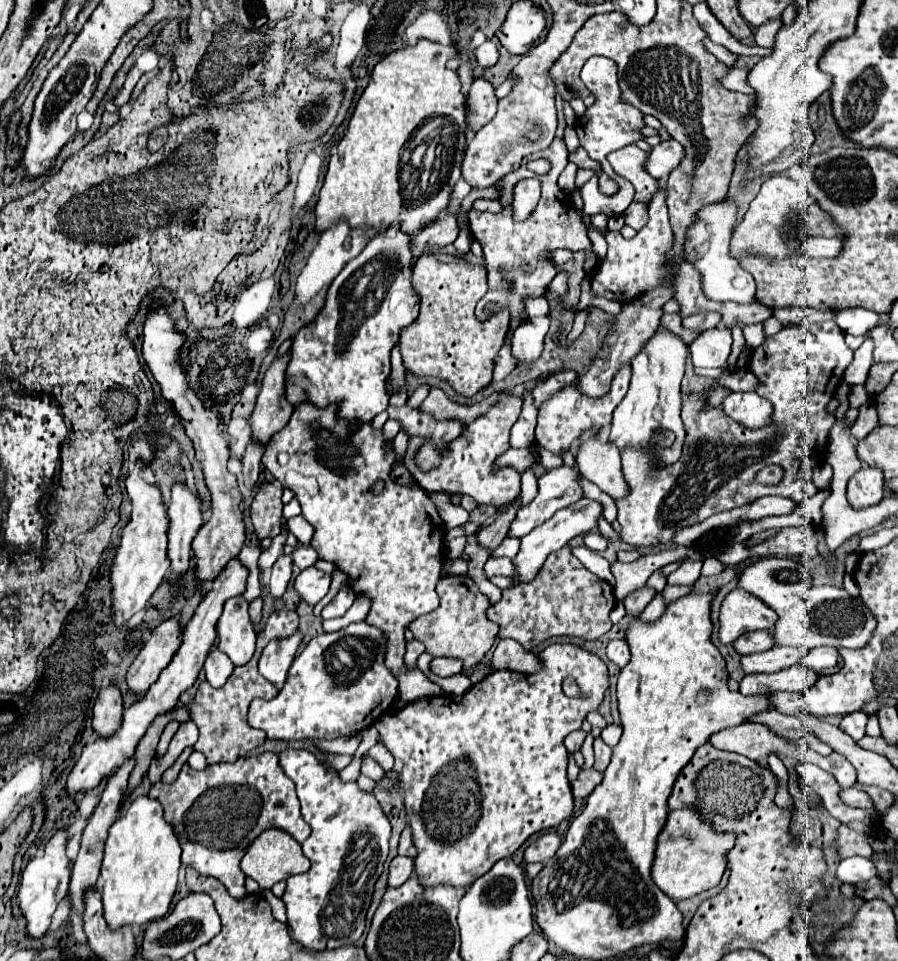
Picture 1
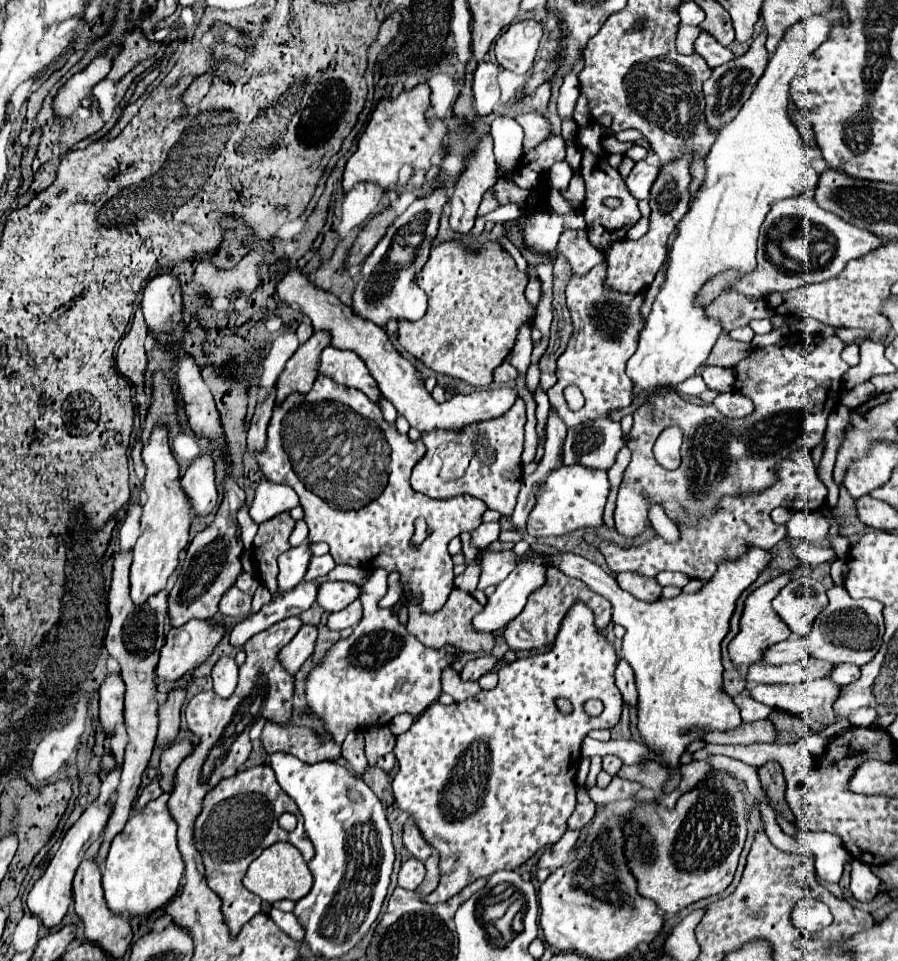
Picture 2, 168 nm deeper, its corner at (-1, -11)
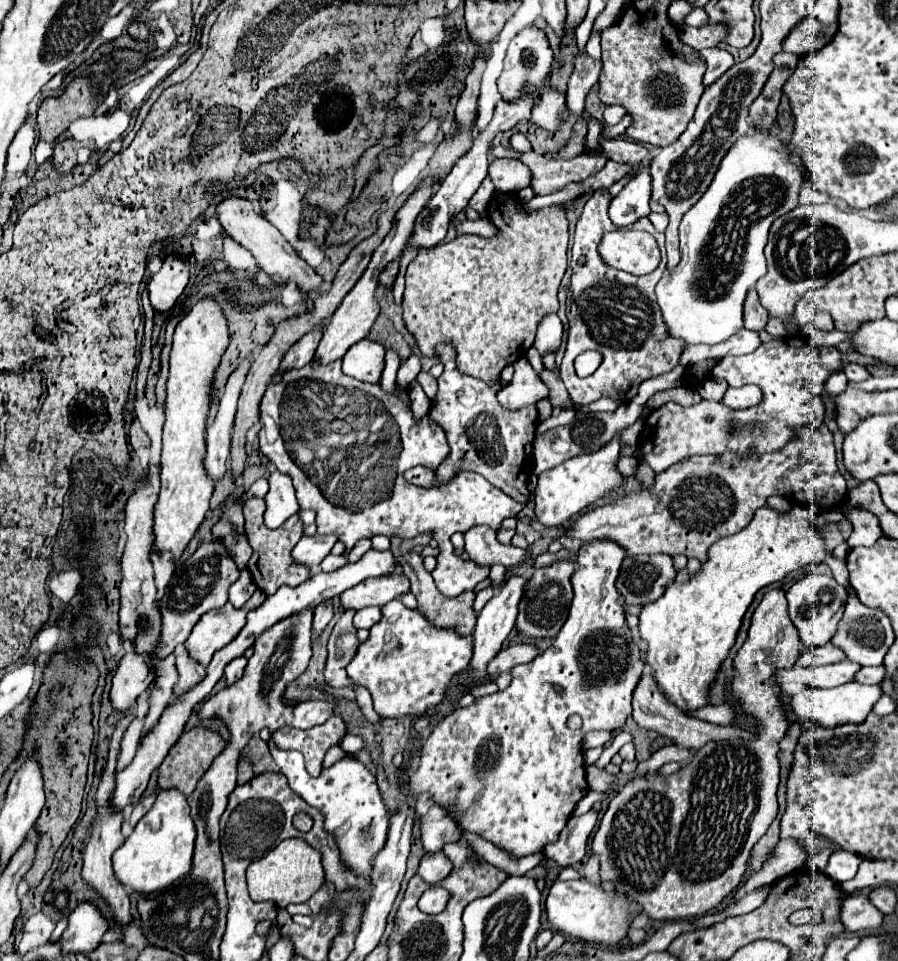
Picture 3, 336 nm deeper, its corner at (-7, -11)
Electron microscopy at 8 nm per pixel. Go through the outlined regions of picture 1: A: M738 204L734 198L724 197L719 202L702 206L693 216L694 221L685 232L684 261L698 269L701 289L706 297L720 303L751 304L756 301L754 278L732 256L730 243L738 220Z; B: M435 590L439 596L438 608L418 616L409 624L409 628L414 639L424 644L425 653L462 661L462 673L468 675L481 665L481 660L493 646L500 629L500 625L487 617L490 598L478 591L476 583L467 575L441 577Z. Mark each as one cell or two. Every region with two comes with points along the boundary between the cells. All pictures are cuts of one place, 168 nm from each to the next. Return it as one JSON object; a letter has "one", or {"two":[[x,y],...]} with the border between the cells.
{"A":"one","B":"one"}

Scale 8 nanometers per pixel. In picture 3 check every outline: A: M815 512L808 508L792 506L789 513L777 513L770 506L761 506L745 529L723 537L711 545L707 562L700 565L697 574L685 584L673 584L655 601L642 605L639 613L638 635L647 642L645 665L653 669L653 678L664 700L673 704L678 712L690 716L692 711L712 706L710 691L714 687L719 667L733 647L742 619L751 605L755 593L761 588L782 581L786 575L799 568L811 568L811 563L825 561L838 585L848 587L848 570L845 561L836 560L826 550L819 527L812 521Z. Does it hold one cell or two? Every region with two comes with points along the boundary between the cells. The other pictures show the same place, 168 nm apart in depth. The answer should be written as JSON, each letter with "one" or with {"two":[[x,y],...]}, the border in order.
{"A":"one"}

